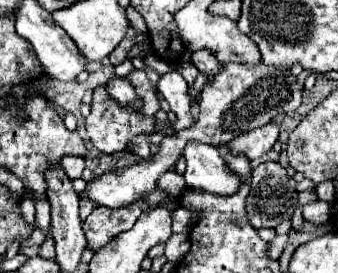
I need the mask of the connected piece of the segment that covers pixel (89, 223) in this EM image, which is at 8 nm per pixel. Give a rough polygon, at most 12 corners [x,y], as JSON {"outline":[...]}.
{"outline":[[140,200],[120,210],[94,208],[82,222],[86,248],[98,252],[132,228],[150,206]]}

